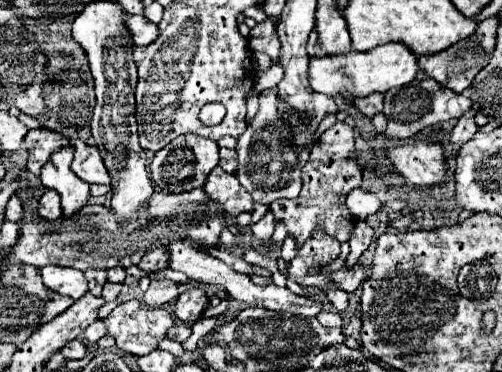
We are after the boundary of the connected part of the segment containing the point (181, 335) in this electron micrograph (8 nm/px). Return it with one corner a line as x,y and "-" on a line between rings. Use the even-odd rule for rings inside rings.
176,323
174,327
170,327
170,329
166,331
166,337
172,339
172,341
182,343
182,341
186,341
186,339
190,337
190,327
188,327
188,325
182,325
182,323

